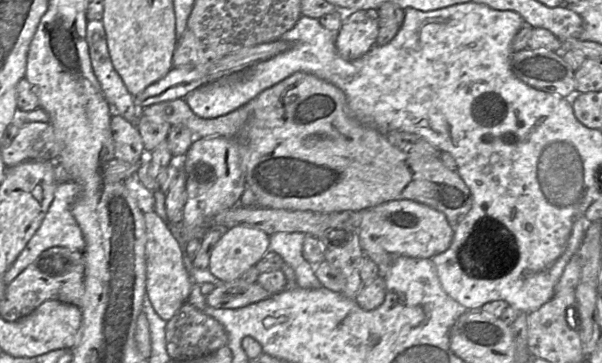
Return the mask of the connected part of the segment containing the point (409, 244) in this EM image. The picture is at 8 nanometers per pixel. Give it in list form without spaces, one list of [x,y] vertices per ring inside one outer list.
[[[402,199],[365,209],[359,236],[363,251],[384,249],[394,256],[432,259],[449,248],[454,237],[454,228],[442,212],[414,200]]]

